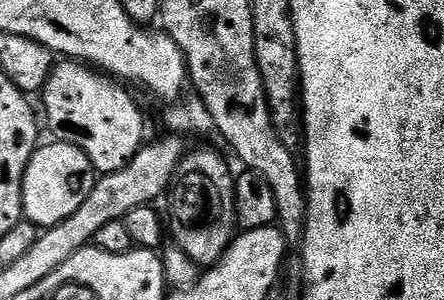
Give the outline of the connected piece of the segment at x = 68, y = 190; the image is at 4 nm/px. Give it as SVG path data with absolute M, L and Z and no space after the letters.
M57 139L54 145L42 144L33 152L31 163L23 179L24 220L38 227L58 225L67 215L73 214L83 199L91 195L91 187L97 181L98 174L93 168L91 159L72 140Z

